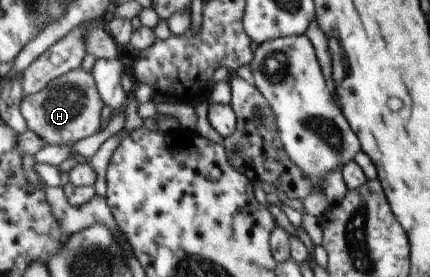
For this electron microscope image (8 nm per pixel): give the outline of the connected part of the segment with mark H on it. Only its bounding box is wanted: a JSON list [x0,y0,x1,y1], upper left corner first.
[22,67,107,146]

